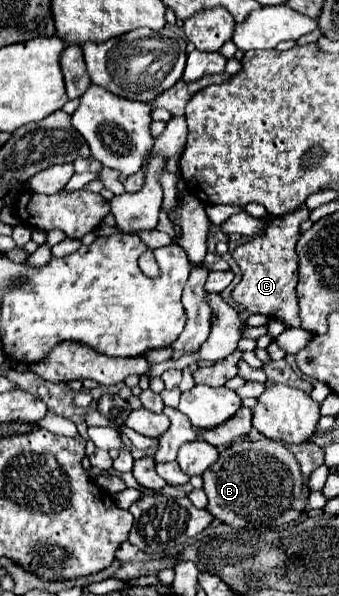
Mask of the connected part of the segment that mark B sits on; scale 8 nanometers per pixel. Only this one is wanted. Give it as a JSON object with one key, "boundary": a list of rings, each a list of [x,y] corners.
{"boundary":[[[262,437],[260,441],[238,441],[230,445],[202,475],[204,493],[208,497],[208,511],[230,527],[278,527],[294,521],[306,509],[306,497],[310,495],[308,477],[320,465],[322,449],[310,441],[302,445],[286,445],[280,441],[270,441],[266,437]]]}

